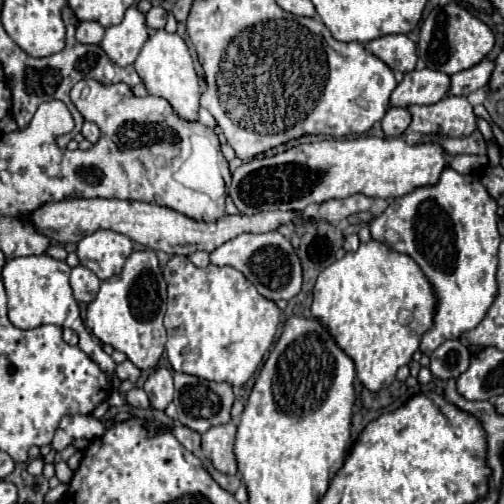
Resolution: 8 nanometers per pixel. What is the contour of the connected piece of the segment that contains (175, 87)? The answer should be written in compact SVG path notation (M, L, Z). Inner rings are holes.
M158 29L154 35L150 35L134 63L134 69L140 75L140 79L144 81L150 95L164 97L166 101L170 101L170 105L174 107L174 111L180 119L196 121L198 107L200 107L198 105L198 97L200 97L198 77L194 71L192 55L190 55L184 39L178 33L166 33L164 29Z

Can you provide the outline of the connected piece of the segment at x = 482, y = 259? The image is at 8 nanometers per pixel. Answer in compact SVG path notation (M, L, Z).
M444 169L438 185L434 187L420 187L404 197L392 199L388 209L376 217L370 225L372 239L386 243L386 231L394 231L398 239L390 243L392 251L410 255L424 271L424 275L430 279L436 295L438 295L438 309L434 317L434 327L422 337L420 351L430 355L438 345L442 345L448 339L458 339L464 331L474 329L482 317L486 315L490 303L496 297L496 267L498 267L498 245L500 245L500 233L496 227L496 199L488 193L488 189L482 185L482 181L474 175L460 175L454 169Z

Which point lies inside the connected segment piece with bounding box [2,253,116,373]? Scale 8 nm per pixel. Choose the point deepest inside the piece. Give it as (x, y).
(39, 293)

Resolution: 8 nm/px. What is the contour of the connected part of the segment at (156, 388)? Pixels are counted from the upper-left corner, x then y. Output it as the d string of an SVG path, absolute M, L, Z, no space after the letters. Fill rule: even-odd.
M168 367L154 369L154 373L150 373L144 383L144 391L146 391L152 407L164 411L168 407L168 403L172 401L172 393L174 393L172 371Z

